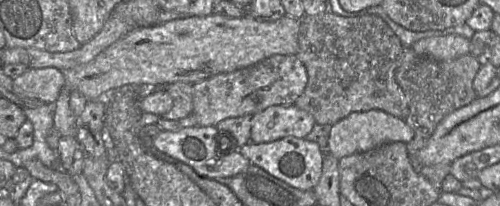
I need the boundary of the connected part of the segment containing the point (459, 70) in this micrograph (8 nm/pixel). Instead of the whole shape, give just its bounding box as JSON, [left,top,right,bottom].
[395,44,481,189]

